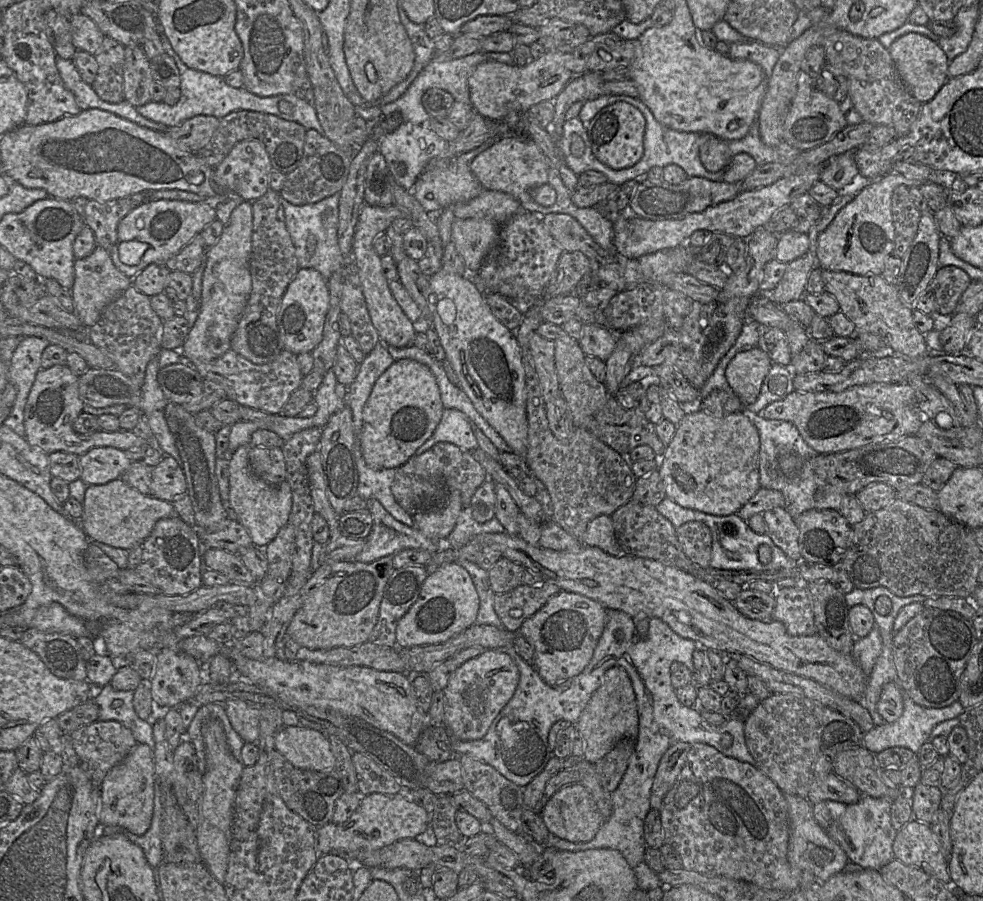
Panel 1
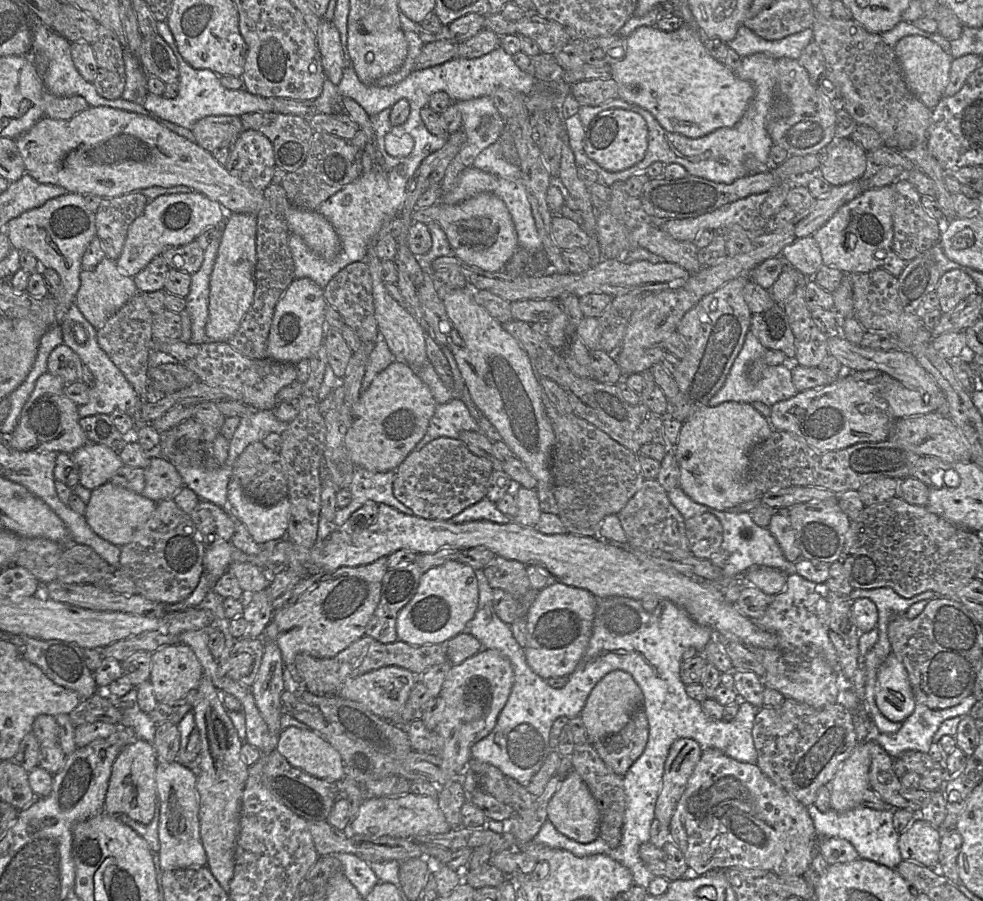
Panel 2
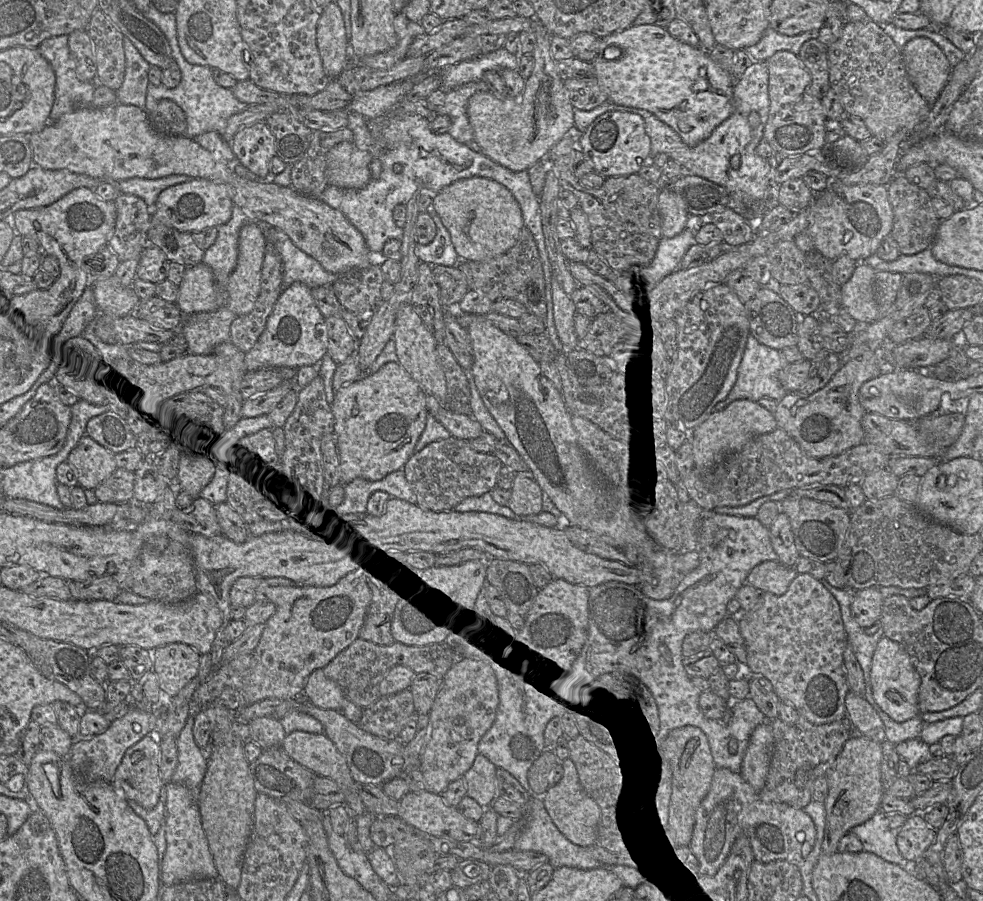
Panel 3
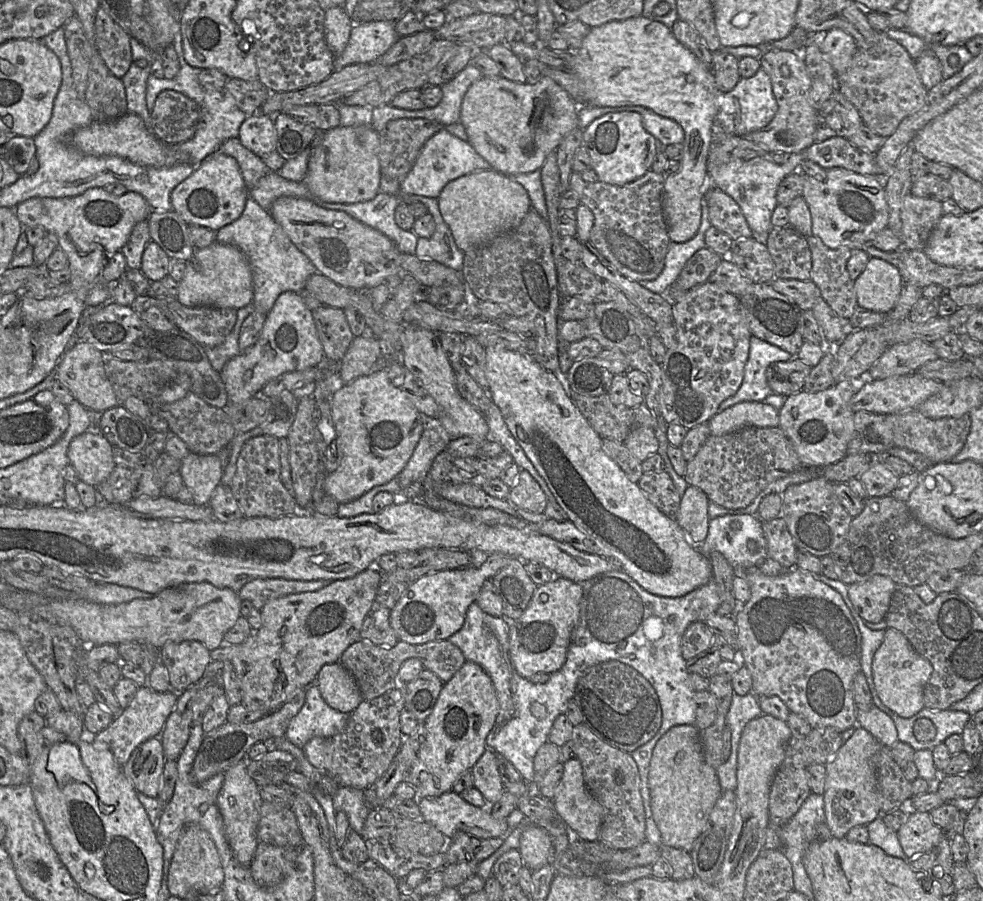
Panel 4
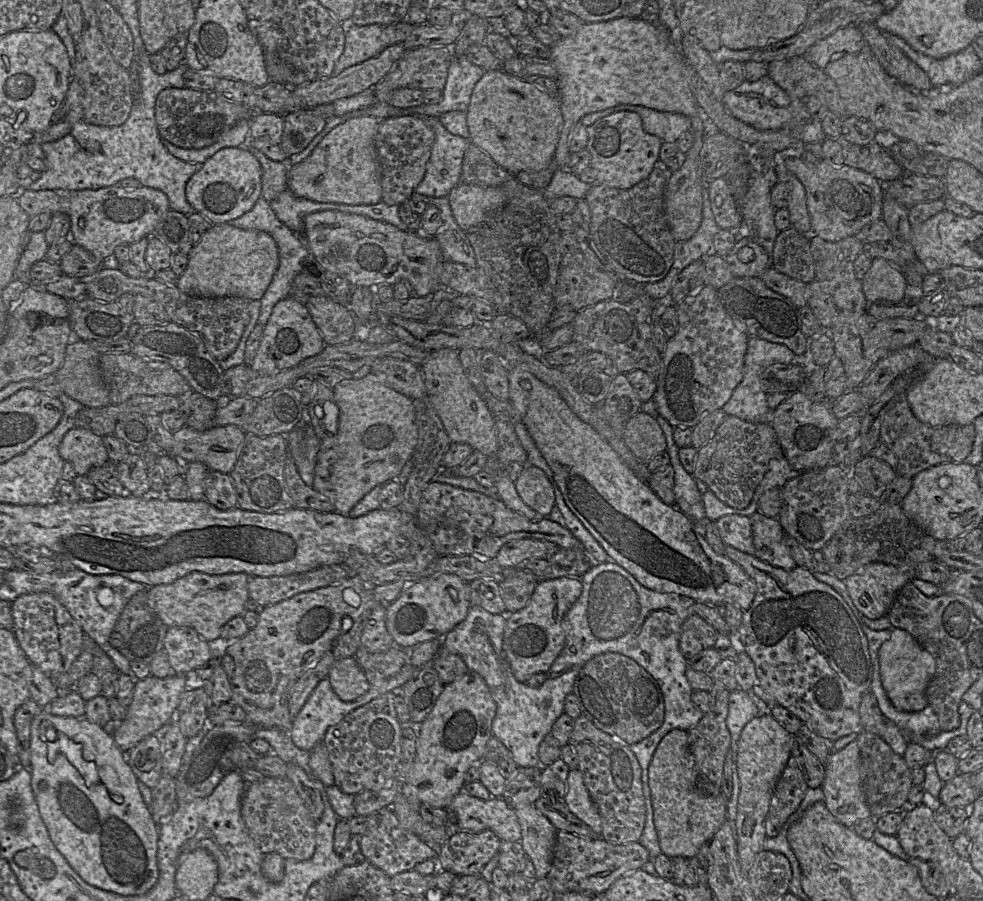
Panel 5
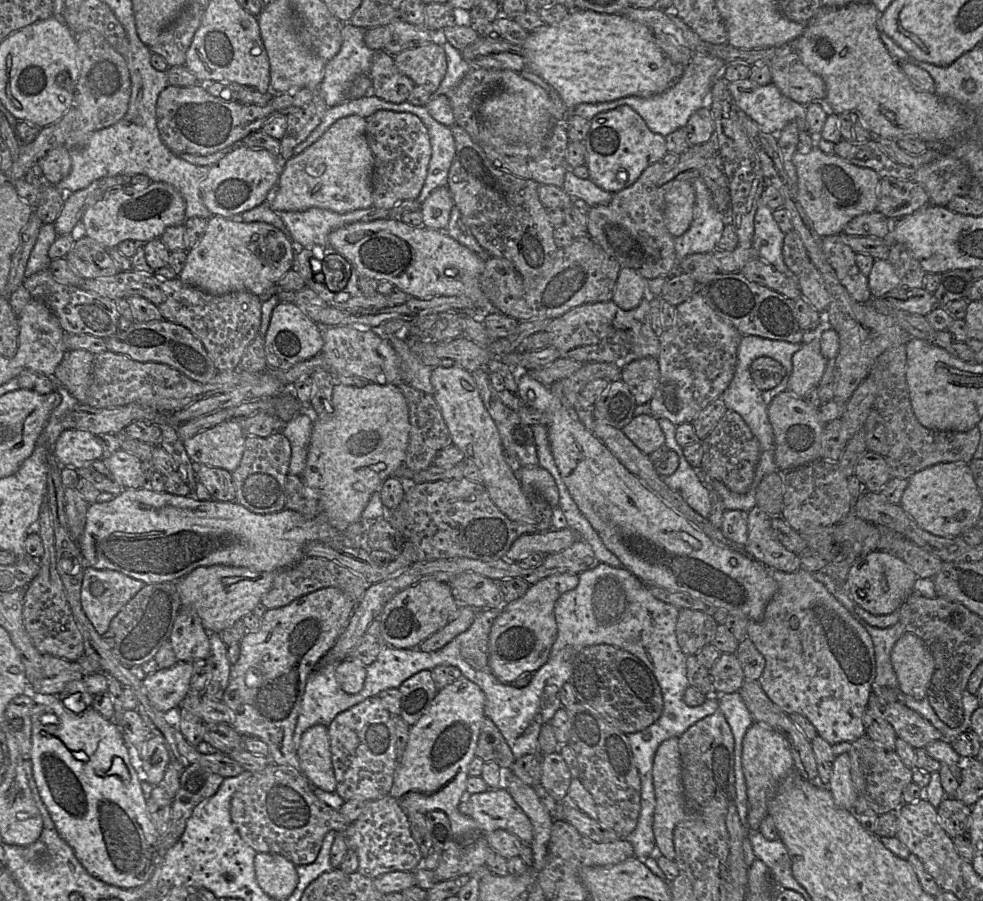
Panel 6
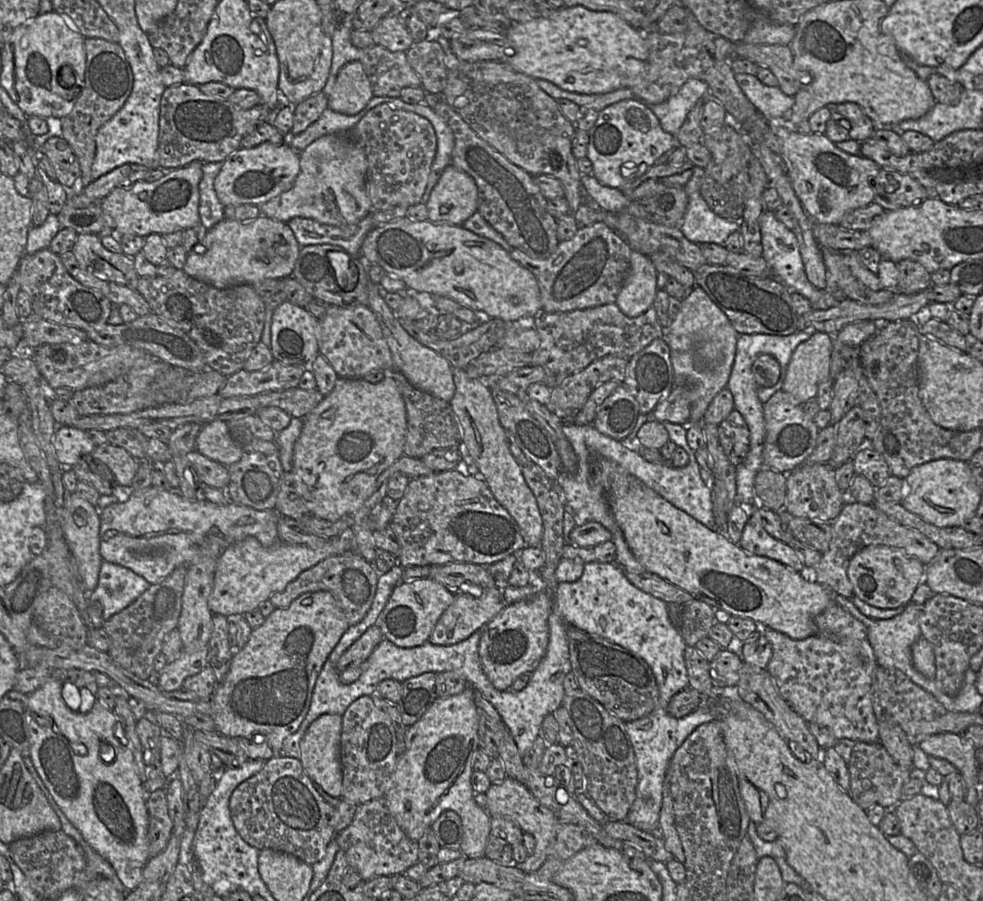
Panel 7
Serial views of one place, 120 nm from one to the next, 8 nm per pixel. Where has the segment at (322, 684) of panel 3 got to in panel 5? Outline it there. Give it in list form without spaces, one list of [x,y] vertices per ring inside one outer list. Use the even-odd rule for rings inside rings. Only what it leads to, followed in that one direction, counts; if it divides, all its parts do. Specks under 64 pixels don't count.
[[[354,657],[337,660],[328,672],[333,691],[344,702],[352,702],[366,694],[370,684]]]

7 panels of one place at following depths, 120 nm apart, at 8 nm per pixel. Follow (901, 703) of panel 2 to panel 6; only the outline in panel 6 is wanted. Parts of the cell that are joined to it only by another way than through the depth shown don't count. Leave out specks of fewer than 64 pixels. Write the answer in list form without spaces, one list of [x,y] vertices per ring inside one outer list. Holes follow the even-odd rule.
[[[906,631],[893,647],[891,662],[900,690],[916,700],[925,699],[934,673],[934,657],[924,641]]]

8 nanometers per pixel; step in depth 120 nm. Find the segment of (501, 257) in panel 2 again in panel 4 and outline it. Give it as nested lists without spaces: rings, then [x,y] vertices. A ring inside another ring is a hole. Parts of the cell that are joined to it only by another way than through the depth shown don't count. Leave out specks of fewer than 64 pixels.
[[[494,169],[473,172],[450,181],[437,200],[457,247],[465,253],[516,229],[532,208],[527,190]]]

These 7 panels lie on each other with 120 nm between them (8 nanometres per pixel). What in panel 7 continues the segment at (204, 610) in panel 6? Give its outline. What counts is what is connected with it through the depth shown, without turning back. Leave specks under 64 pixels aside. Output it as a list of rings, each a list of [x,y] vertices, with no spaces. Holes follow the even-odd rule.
[[[347,528],[340,535],[327,538],[325,544],[317,549],[285,542],[264,547],[255,537],[247,536],[227,547],[217,558],[213,589],[208,599],[209,609],[213,614],[221,614],[227,618],[244,615],[257,609],[273,594],[283,591],[304,570],[328,557],[349,551],[354,551],[352,528]]]

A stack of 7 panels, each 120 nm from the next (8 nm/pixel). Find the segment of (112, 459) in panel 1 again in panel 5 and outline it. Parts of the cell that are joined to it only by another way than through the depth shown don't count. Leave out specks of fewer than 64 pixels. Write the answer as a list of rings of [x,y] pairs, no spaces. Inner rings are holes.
[[[85,428],[69,430],[59,445],[59,454],[65,462],[72,464],[77,475],[83,476],[109,460],[103,437]]]

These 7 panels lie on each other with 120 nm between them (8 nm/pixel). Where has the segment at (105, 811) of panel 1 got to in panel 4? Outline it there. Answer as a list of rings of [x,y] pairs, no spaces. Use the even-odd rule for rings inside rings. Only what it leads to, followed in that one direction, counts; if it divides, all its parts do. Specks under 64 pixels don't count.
[[[153,737],[131,753],[122,770],[136,791],[156,798],[165,761],[161,741]]]

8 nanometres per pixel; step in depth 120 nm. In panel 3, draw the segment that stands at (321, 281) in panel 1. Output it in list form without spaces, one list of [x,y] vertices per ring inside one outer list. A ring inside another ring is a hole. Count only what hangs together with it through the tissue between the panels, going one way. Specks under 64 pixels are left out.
[[[294,282],[280,294],[266,327],[254,347],[245,353],[248,371],[265,368],[292,368],[319,364],[327,354],[327,329],[325,318],[312,296],[313,288],[302,282]]]

